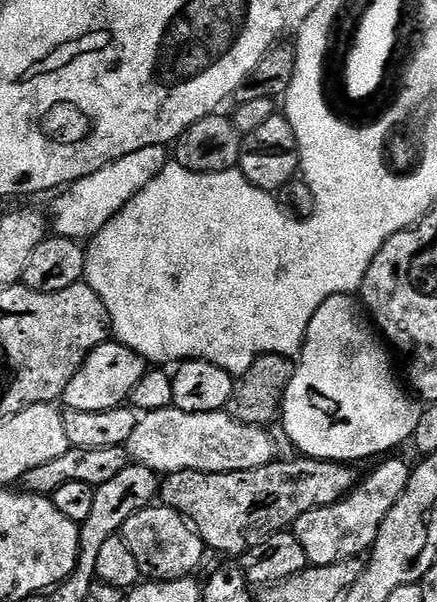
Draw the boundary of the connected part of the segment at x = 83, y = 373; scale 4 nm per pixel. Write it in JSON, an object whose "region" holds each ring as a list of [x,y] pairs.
{"region":[[[108,339],[89,354],[77,375],[69,379],[69,387],[65,387],[61,398],[62,404],[73,411],[109,411],[126,406],[131,400],[131,392],[137,383],[141,383],[144,372],[143,358],[118,341]]]}

